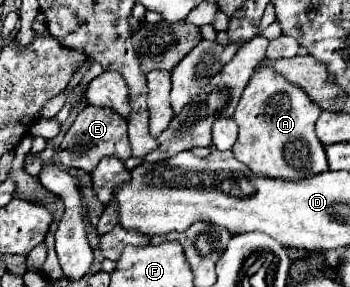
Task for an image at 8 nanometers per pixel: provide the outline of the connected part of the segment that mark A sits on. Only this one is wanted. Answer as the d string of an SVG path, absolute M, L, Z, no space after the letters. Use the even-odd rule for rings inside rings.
M262 64L254 70L234 110L238 142L232 152L250 170L270 178L298 178L324 172L328 170L324 146L314 134L314 122L320 112L318 104L302 88L288 82L268 64Z

